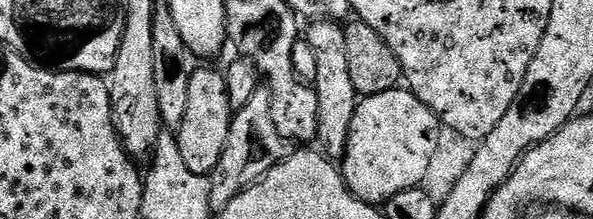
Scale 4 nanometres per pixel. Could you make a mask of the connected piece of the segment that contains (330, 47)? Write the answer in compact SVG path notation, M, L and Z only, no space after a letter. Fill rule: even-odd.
M313 20L307 26L306 41L312 48L312 65L316 68L314 88L318 95L318 131L316 141L325 157L329 159L343 158L346 143L350 135L350 119L354 119L354 111L358 104L358 94L354 91L354 83L350 79L350 67L346 60L346 35L343 28L335 21Z

